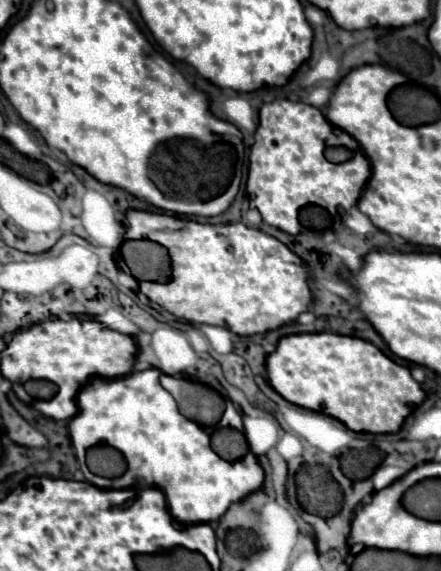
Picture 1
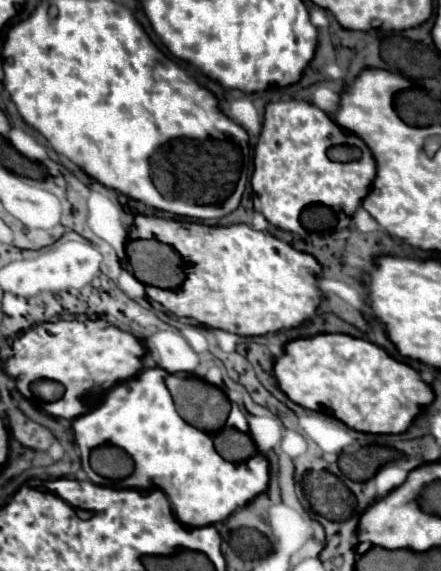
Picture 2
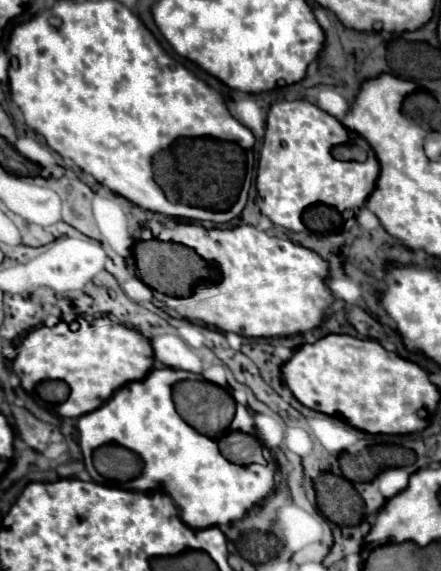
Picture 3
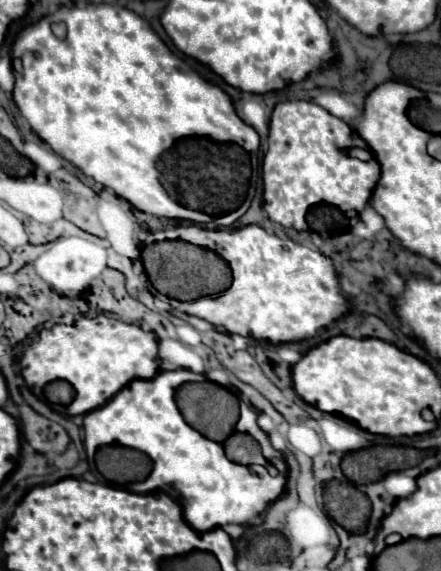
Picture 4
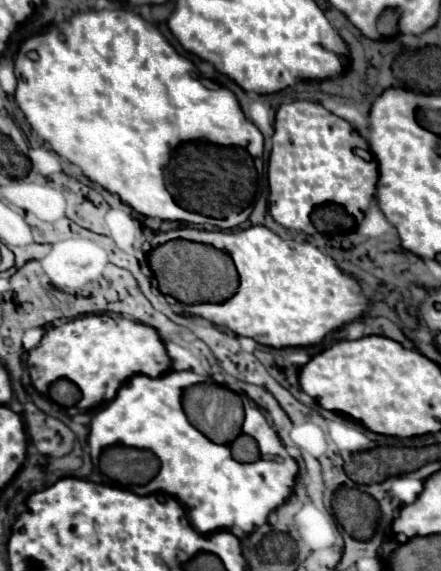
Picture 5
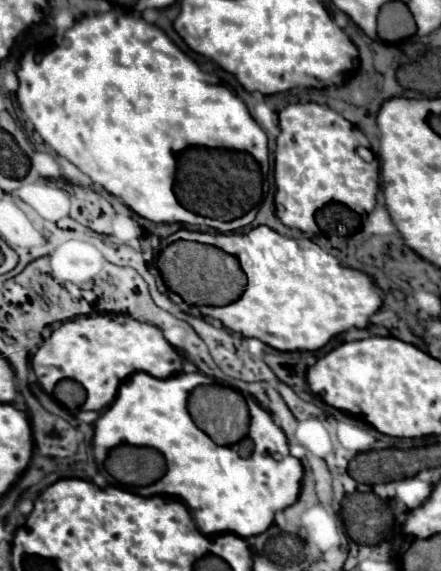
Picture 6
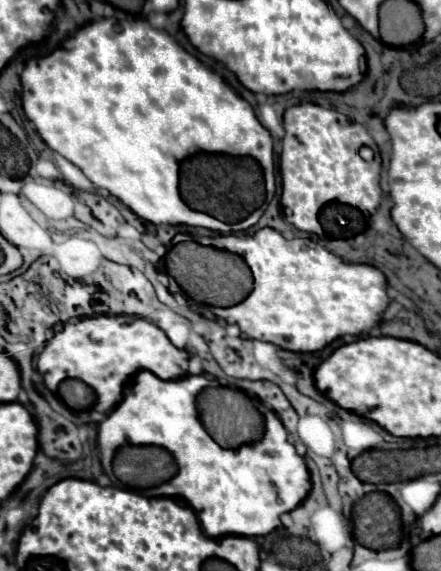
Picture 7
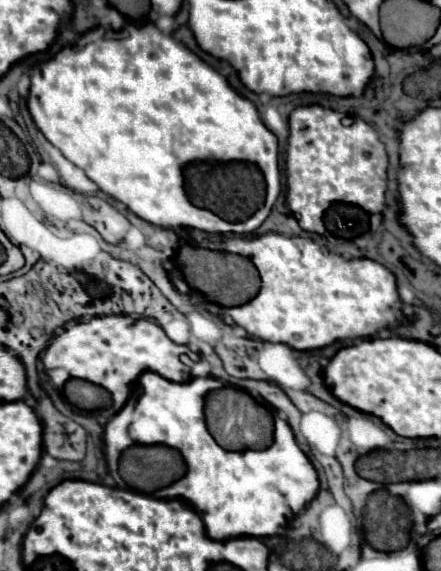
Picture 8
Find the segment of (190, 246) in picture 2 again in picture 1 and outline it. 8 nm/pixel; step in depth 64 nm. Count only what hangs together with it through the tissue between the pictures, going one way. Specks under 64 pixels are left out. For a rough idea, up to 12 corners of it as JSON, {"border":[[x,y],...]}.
{"border":[[130,210],[172,282],[140,292],[240,336],[312,304],[308,268],[244,224]]}

